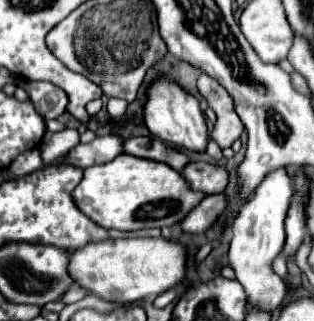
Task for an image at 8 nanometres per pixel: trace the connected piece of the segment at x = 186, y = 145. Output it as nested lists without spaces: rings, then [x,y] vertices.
[[[158,80],[150,86],[148,100],[144,106],[144,124],[152,136],[164,140],[166,144],[174,144],[190,152],[206,152],[210,134],[200,104],[192,94],[188,94],[172,80]]]

